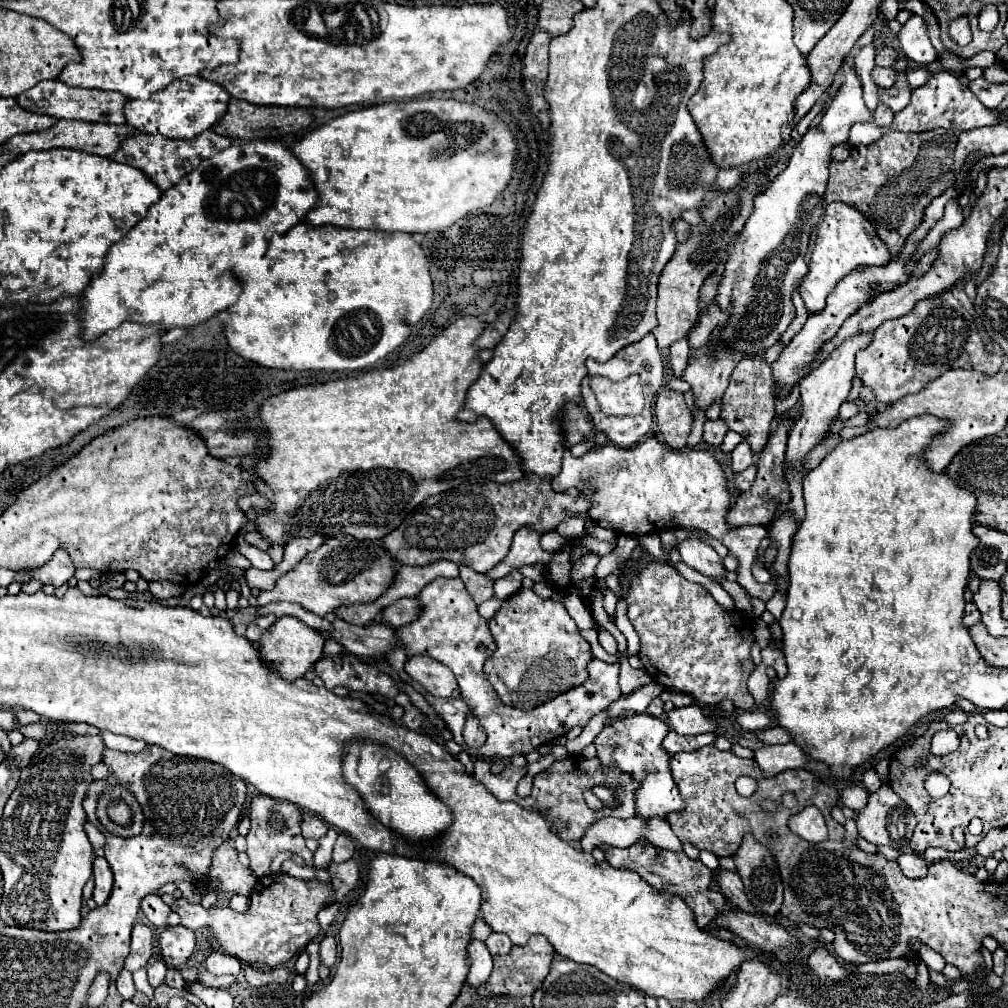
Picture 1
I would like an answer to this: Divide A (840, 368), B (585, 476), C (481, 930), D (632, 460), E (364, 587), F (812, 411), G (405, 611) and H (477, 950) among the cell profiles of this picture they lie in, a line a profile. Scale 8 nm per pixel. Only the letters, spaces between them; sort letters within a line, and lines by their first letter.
A F
B D
C
E
G
H

